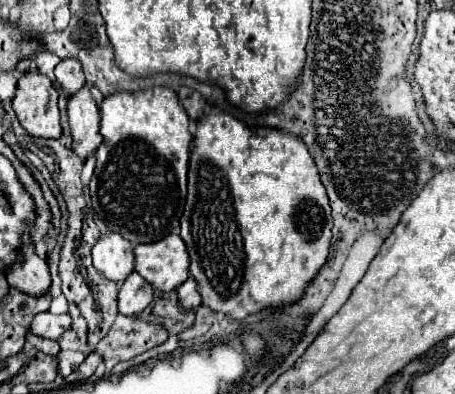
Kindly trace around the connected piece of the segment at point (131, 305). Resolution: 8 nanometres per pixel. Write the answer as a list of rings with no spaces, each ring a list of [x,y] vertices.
[[[132,273],[120,287],[118,311],[128,317],[140,315],[152,303],[152,295],[152,287],[138,273]]]

